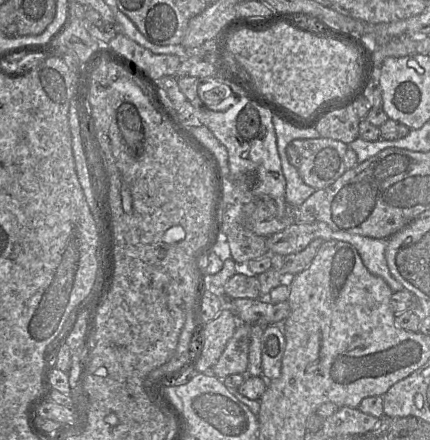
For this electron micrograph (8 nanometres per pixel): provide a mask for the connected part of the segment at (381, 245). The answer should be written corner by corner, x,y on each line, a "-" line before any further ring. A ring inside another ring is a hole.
342,231
334,232
335,240
347,242
356,248
363,264
371,274
382,278
393,292
404,290
402,284
390,273
387,264
385,251
389,239
375,239

